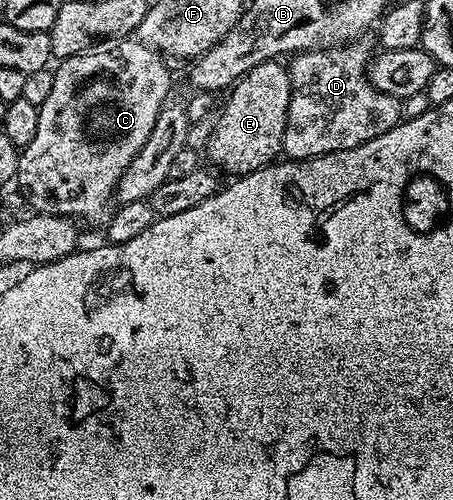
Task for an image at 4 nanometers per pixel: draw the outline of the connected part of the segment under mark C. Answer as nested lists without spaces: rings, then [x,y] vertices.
[[[122,41],[111,47],[114,47],[111,51],[94,49],[73,55],[53,68],[52,91],[38,108],[40,122],[36,137],[21,148],[18,156],[16,187],[22,190],[23,197],[34,206],[31,208],[37,214],[56,215],[71,221],[101,220],[115,198],[124,169],[128,169],[132,157],[144,149],[144,141],[148,141],[156,117],[167,106],[169,99],[166,98],[170,95],[167,60],[137,41]]]

